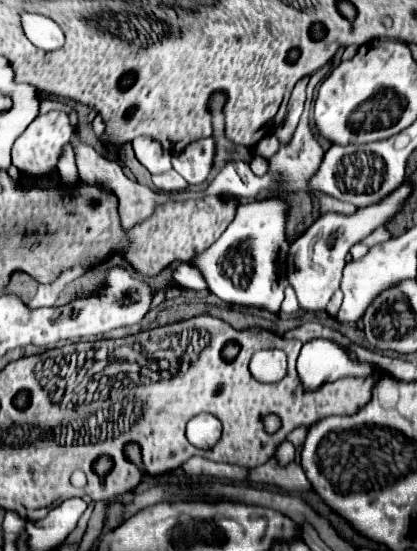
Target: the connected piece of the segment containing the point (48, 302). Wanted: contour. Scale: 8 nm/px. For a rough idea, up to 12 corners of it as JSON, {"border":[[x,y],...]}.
{"border":[[84,267],[64,271],[50,285],[40,285],[28,303],[32,309],[54,307],[68,281],[80,277]]}

